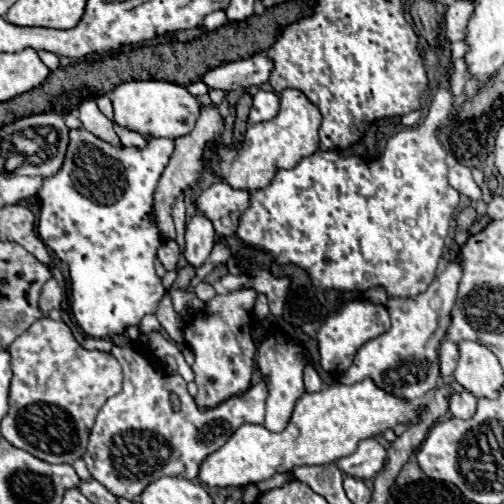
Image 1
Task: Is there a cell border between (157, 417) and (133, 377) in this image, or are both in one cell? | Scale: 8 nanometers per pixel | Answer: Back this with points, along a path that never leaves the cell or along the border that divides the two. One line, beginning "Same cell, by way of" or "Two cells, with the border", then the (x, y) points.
Same cell, by way of (140, 392)

